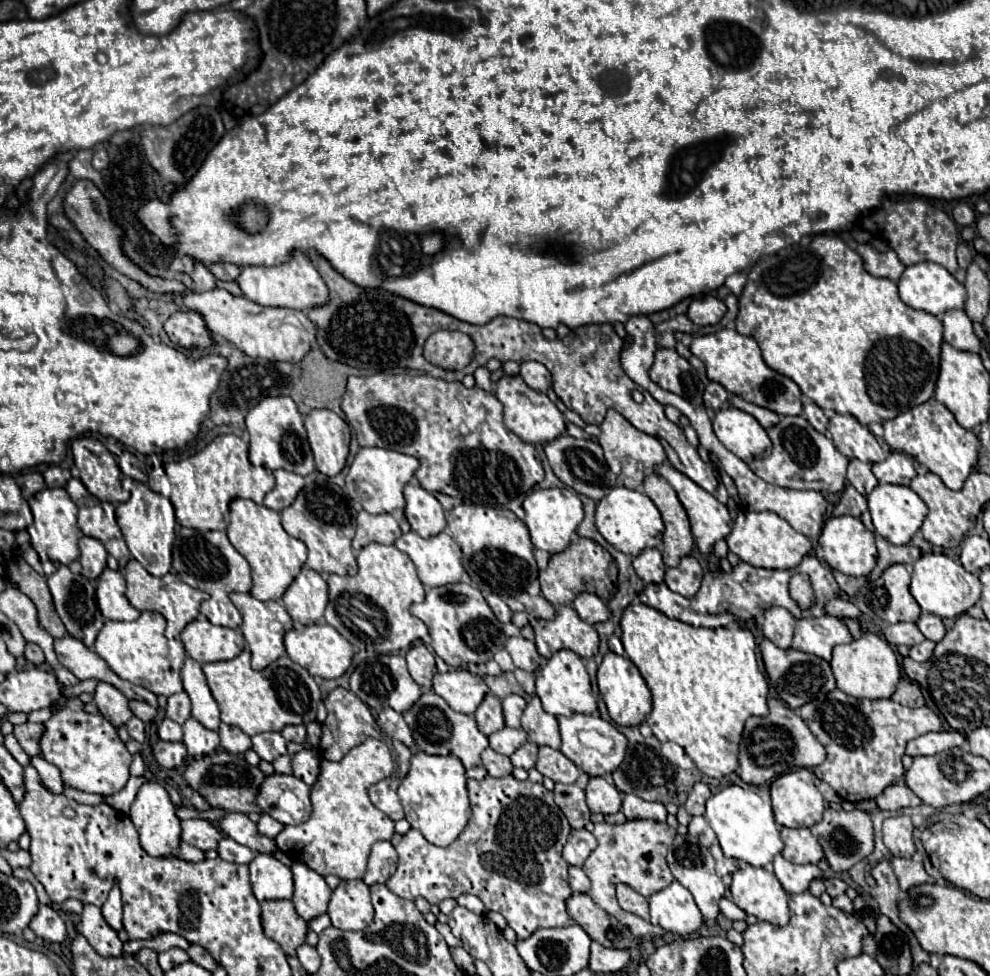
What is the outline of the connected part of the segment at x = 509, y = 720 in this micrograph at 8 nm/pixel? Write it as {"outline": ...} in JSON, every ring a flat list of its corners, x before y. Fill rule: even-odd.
{"outline":[[511,693,503,699,503,715,505,715,507,727,515,727,515,729,521,727,521,715,525,711,525,705,527,705,527,701,515,693]]}

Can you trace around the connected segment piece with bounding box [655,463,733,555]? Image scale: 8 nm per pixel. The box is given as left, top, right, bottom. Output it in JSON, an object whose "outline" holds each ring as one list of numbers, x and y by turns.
{"outline":[[667,463,657,465,655,471,657,471,661,477,665,477,665,479,673,485,673,489,677,491,677,497,679,497,679,501,683,503,687,515,689,515,691,531,693,531,693,537,695,537,695,545,699,547,699,551,701,551,703,555,709,555,709,553,713,551,713,545,715,545,717,541,725,539,725,537,729,535,731,527,733,527,733,519,731,519,731,515,729,515,729,509,727,509,721,501,717,501,711,493,707,493,705,489,701,489,697,483,693,483,689,477,685,477,685,475,679,473,679,471,675,471,675,469,669,467]]}

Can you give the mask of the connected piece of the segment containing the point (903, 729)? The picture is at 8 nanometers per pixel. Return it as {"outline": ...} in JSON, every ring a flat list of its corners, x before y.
{"outline":[[839,689,823,699,813,699,797,709,797,715,807,723,811,733,823,743,827,759,813,773,831,785,831,789,851,801,875,799,887,785,903,777,901,757,911,739,929,731,939,731,941,721,929,707,905,707,893,699,857,699]]}

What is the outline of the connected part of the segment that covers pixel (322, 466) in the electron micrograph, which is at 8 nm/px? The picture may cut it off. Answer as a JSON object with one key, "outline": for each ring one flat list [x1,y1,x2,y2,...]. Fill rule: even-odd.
{"outline":[[313,409,305,417,305,429,317,471,327,477,337,475,349,455,349,425,329,409]]}

